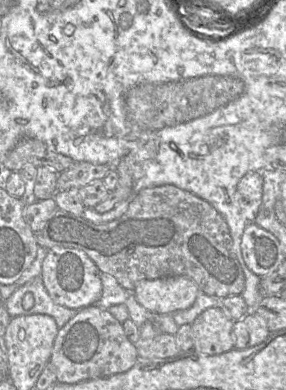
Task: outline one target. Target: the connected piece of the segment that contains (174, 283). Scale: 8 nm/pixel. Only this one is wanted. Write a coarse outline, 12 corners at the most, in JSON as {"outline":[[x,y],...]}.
{"outline":[[182,276],[139,281],[133,295],[150,314],[193,305],[196,283]]}

